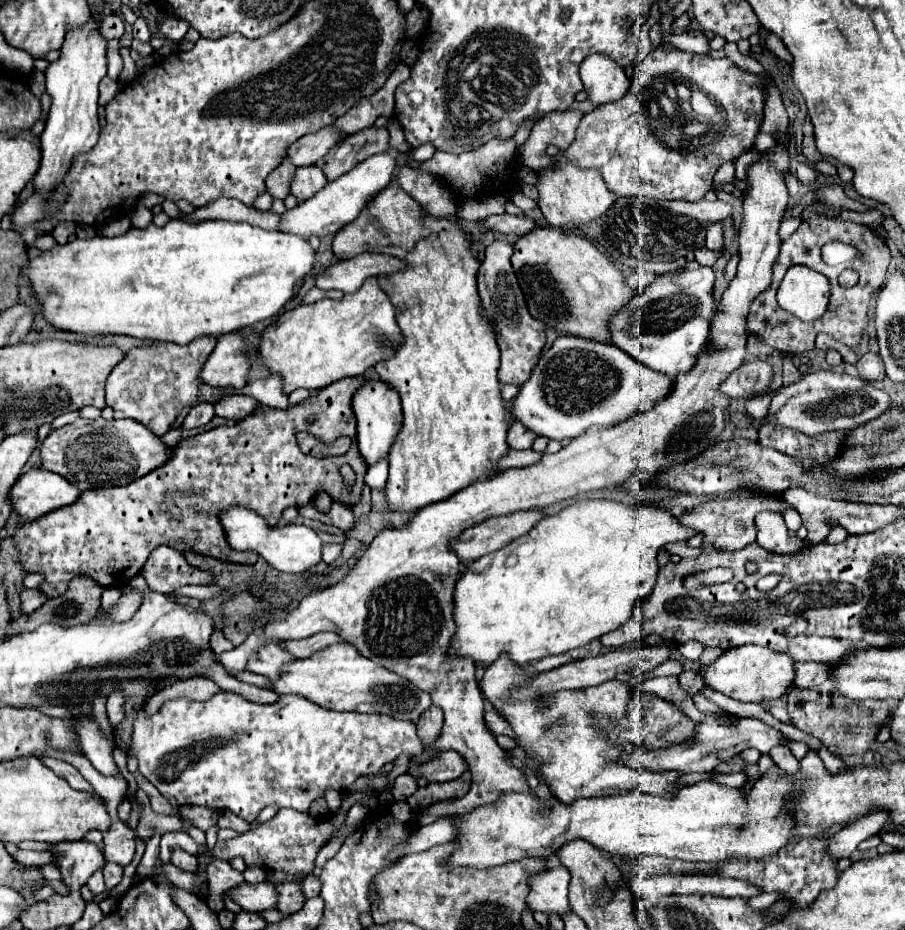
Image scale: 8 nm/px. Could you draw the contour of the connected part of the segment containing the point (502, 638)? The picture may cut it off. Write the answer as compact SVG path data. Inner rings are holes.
M578 501L566 509L562 509L558 515L552 517L544 517L542 521L538 521L528 535L522 535L518 539L514 539L512 543L508 543L506 547L498 549L496 553L488 553L472 563L466 565L466 569L460 573L458 581L456 581L456 589L454 589L454 623L456 623L456 631L452 635L450 647L448 647L448 655L450 657L468 657L472 659L476 665L488 667L492 665L500 655L508 655L508 659L512 659L512 663L520 663L526 665L530 661L542 659L546 655L558 655L558 653L566 653L572 651L576 647L584 647L588 645L592 639L598 639L600 635L620 627L622 623L626 623L626 619L630 619L632 615L632 607L648 597L652 593L652 587L656 583L656 571L658 571L658 563L656 563L656 555L658 551L670 543L670 541L678 541L678 539L686 539L686 537L694 537L694 531L688 531L688 527L680 525L680 521L672 515L668 515L664 509L660 507L648 507L648 509L636 509L632 505L624 505L624 503L616 503L616 501Z

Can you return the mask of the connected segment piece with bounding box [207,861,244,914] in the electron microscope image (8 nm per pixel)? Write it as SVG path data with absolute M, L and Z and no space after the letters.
M212 861L208 865L209 896L207 905L217 914L225 909L222 897L230 887L240 885L244 881L244 875L230 867L228 861Z

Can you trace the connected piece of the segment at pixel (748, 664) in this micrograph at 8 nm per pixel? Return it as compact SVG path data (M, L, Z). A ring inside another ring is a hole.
M742 645L730 651L724 651L710 665L700 665L698 673L704 679L704 685L722 691L724 695L736 701L772 701L784 695L794 679L794 663L788 655L770 651L760 645Z

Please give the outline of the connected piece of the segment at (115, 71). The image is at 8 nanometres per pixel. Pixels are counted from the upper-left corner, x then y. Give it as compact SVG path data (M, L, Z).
M108 51L108 77L118 79L122 71L122 57L118 51Z

